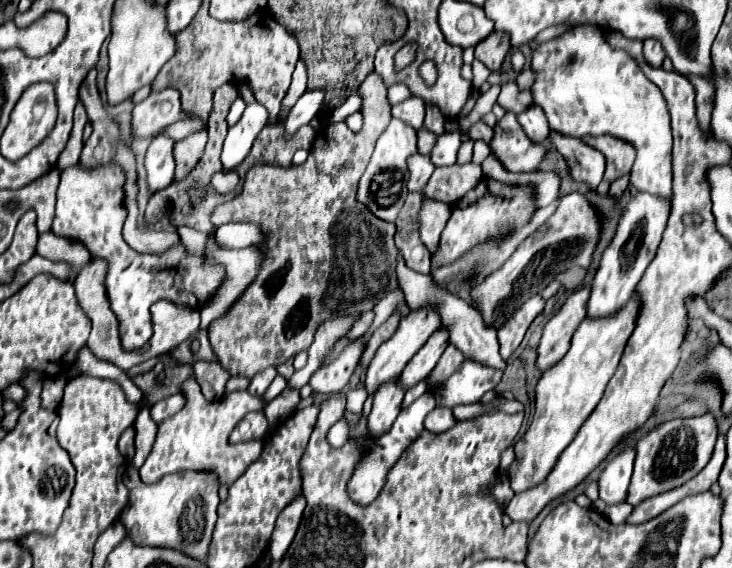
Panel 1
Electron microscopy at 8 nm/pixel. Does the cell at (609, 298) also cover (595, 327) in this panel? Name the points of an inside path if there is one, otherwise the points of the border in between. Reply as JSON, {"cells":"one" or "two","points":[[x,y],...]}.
{"cells":"two","points":[[587,317],[607,318],[614,314],[619,314],[620,310],[635,295]]}

